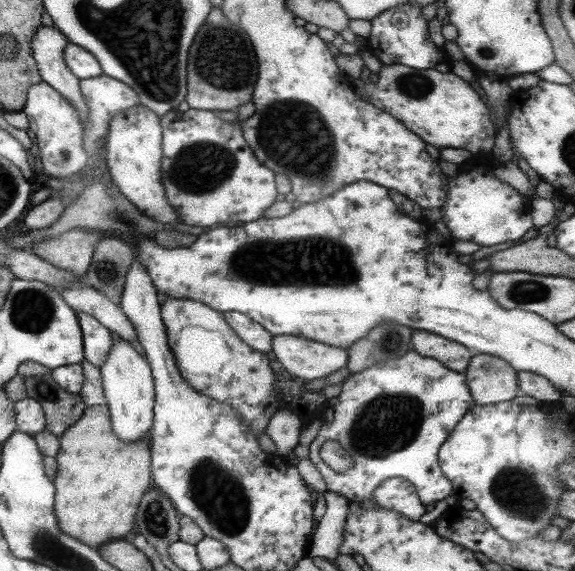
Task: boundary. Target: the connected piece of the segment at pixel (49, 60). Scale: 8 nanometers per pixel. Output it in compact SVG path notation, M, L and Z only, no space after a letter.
M55 26L36 27L31 37L32 53L41 79L72 102L85 124L88 108L79 86L81 79L72 73L64 59L64 50L68 44L67 38Z

